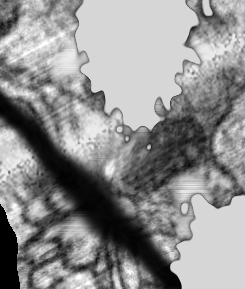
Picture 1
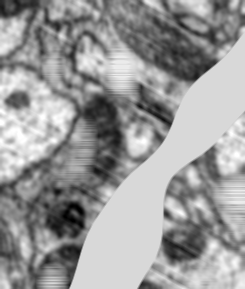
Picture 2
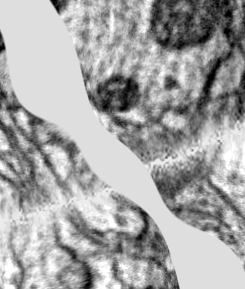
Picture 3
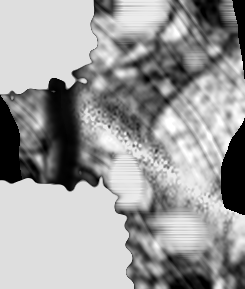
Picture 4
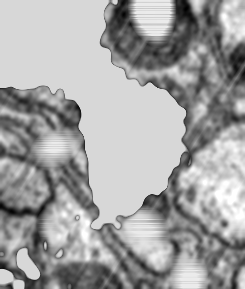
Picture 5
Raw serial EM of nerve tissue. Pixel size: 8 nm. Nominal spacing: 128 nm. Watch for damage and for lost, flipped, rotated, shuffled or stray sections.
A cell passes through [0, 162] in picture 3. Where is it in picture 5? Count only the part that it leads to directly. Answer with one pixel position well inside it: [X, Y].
[79, 268]

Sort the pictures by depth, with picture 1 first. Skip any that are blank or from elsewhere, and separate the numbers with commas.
1, 3, 4, 5, 2

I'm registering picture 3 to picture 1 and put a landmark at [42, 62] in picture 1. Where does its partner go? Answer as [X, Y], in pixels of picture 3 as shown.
[88, 44]

